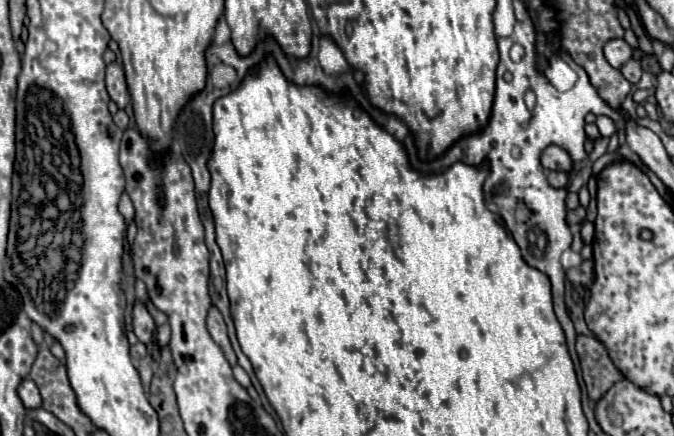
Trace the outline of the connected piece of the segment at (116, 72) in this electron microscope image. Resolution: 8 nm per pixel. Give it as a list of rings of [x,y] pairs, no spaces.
[[[111,63],[107,65],[107,91],[111,95],[111,99],[119,105],[119,109],[125,109],[125,105],[131,101],[127,83],[125,83],[125,73],[123,73],[123,65],[121,63]]]

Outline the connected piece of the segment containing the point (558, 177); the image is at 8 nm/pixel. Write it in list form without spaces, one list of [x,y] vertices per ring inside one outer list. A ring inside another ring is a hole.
[[[549,171],[549,173],[547,173],[547,181],[549,181],[551,187],[563,189],[563,187],[567,187],[567,183],[569,183],[569,175],[563,173],[563,171]]]

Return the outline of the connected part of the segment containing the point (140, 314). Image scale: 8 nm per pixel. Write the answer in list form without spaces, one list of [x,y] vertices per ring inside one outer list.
[[[137,301],[135,309],[133,309],[133,331],[137,335],[137,339],[145,345],[149,345],[153,341],[153,331],[155,331],[155,321],[149,315],[149,311]]]

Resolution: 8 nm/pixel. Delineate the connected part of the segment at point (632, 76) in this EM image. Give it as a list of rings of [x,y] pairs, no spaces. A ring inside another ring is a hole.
[[[627,61],[625,65],[623,65],[623,69],[621,69],[621,73],[623,73],[623,77],[625,79],[629,79],[631,83],[639,83],[639,79],[641,79],[641,65],[637,63],[637,61]]]

